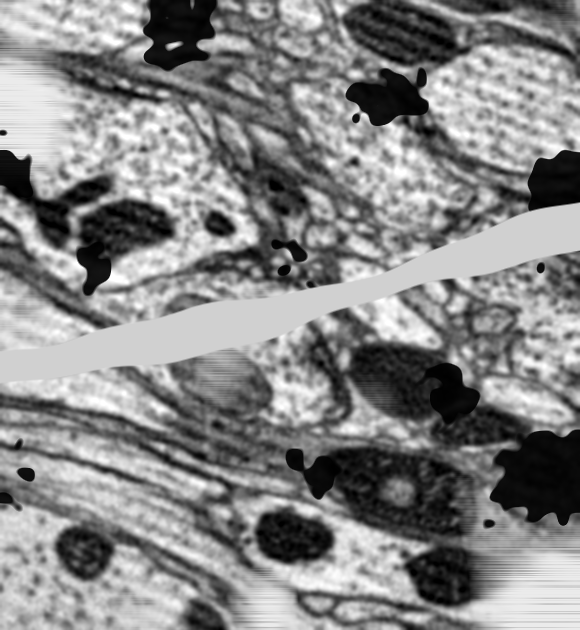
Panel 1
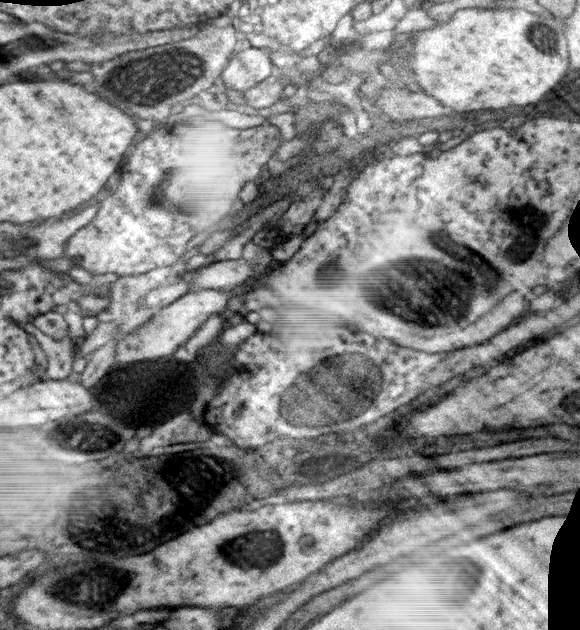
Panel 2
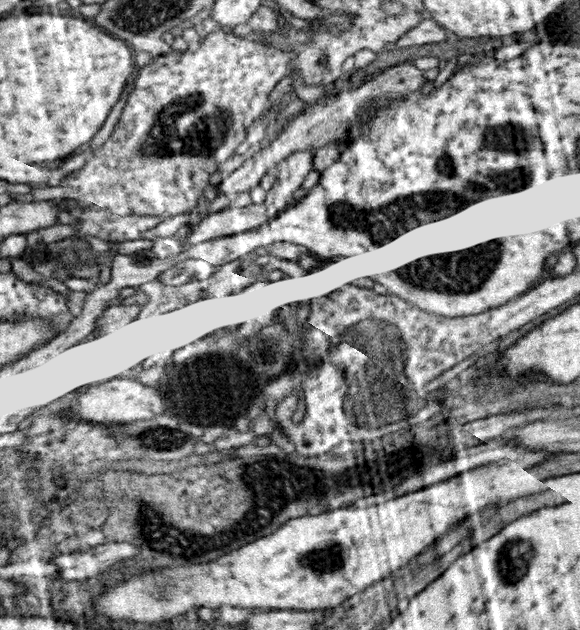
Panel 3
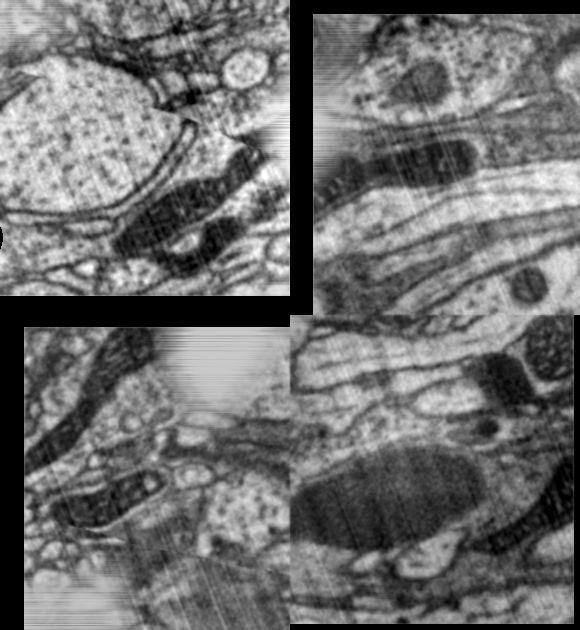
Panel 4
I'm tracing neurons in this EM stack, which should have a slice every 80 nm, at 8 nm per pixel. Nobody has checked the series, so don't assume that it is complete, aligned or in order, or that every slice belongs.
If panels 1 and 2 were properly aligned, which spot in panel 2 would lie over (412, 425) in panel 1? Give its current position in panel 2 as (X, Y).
(135, 435)

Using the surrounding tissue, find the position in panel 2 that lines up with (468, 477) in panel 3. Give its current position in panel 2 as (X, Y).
(407, 490)

